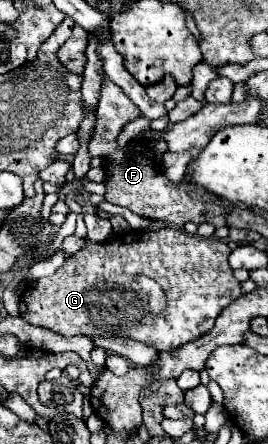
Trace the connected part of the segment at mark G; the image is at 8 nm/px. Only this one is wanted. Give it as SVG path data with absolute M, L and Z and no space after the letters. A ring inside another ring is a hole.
M164 228L164 230L128 230L124 234L114 236L110 242L94 244L88 240L84 250L76 256L68 258L60 270L50 278L40 278L28 284L28 290L20 296L20 316L34 326L48 328L60 336L126 336L132 340L140 340L156 350L172 350L188 340L196 340L204 336L208 328L214 326L214 320L220 316L230 302L242 296L240 282L232 276L232 268L228 264L230 248L224 240L218 238L202 238L190 236L182 228ZM134 276L150 276L156 280L166 294L166 308L162 314L154 316L146 298L142 296L138 282Z

